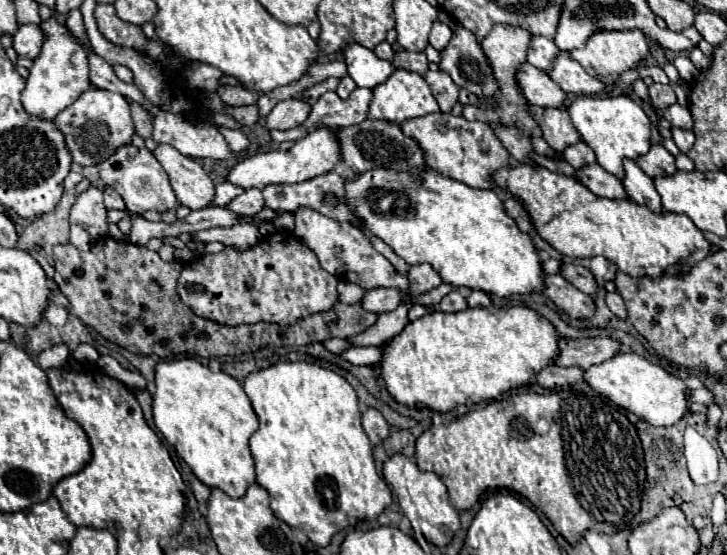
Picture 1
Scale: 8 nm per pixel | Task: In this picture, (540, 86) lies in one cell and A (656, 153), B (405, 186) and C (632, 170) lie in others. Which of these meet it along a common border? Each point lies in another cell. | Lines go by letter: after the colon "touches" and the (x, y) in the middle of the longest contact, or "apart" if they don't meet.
A: apart
B: apart
C: apart

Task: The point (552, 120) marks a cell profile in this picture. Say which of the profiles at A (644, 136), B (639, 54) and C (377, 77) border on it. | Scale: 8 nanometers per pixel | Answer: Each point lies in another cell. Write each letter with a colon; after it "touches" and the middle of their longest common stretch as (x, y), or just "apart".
A: touches (574, 125)
B: apart
C: apart

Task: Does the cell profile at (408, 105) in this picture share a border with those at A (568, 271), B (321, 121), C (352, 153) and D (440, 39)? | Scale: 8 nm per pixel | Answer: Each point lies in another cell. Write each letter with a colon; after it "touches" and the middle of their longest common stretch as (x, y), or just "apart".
A: apart
B: touches (370, 103)
C: touches (383, 119)
D: apart

